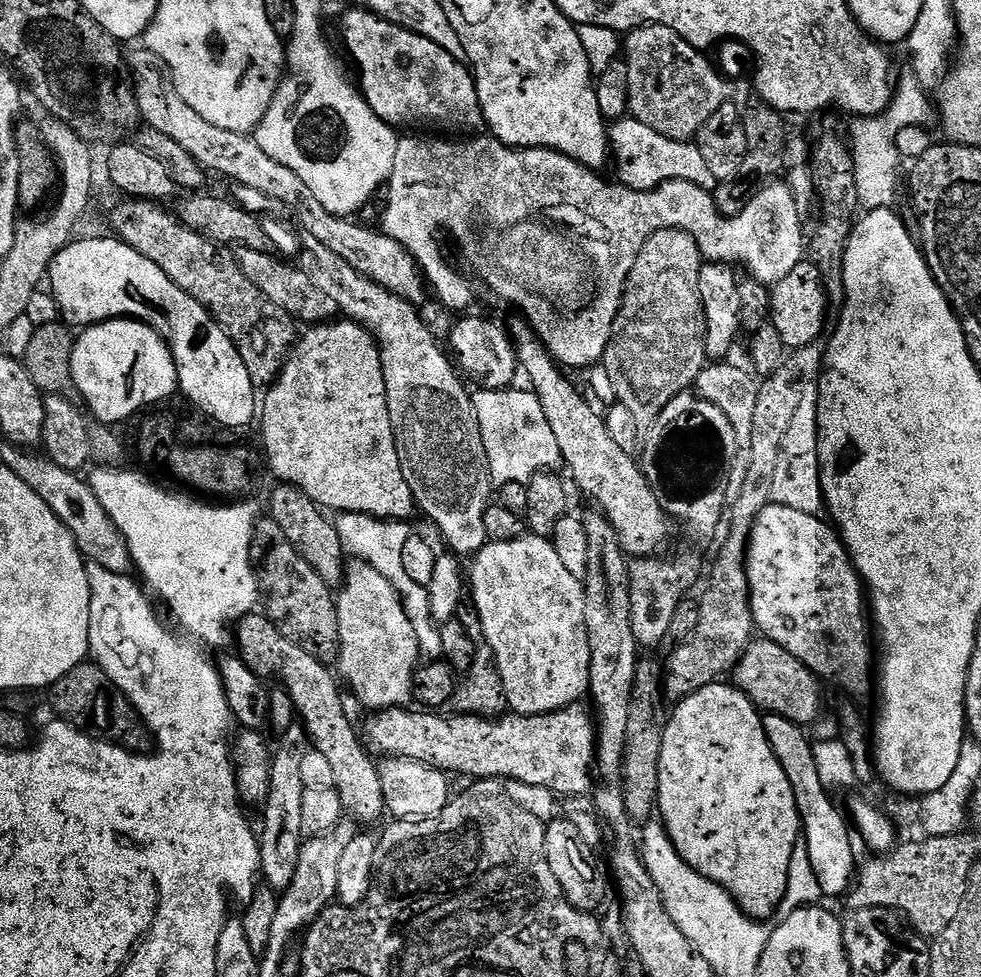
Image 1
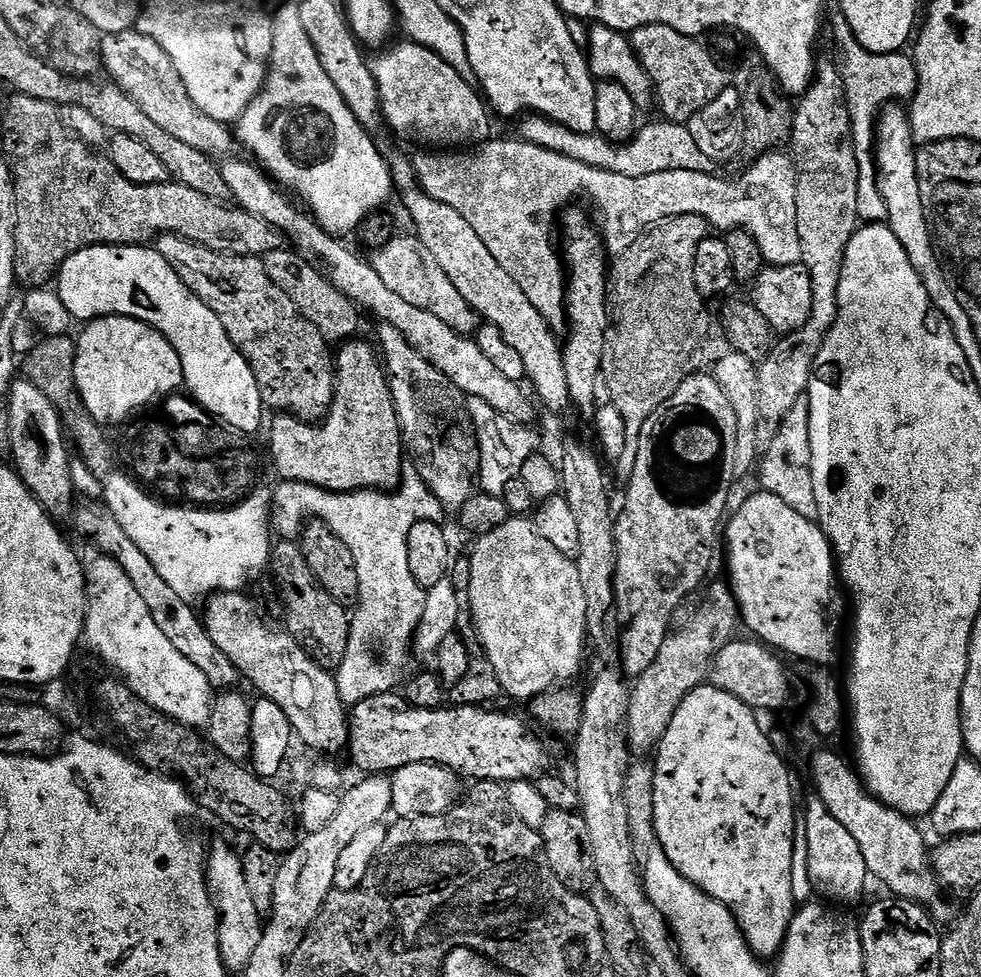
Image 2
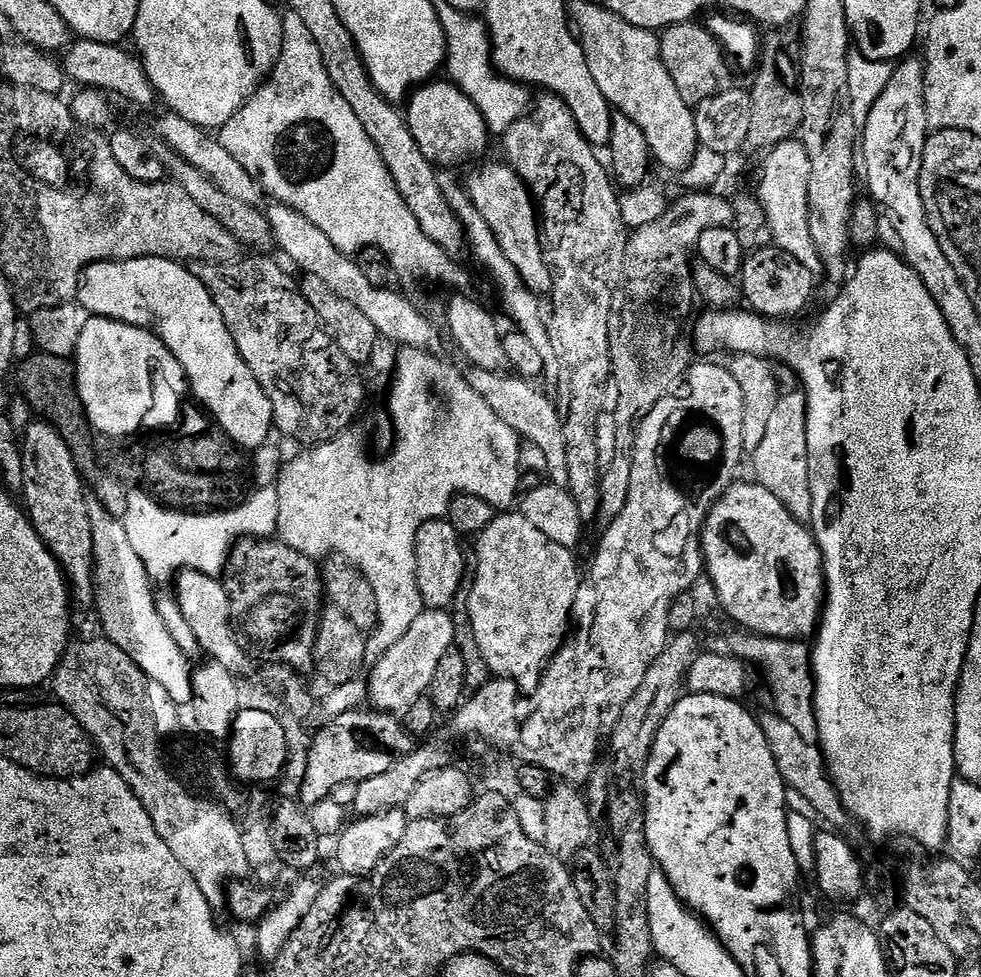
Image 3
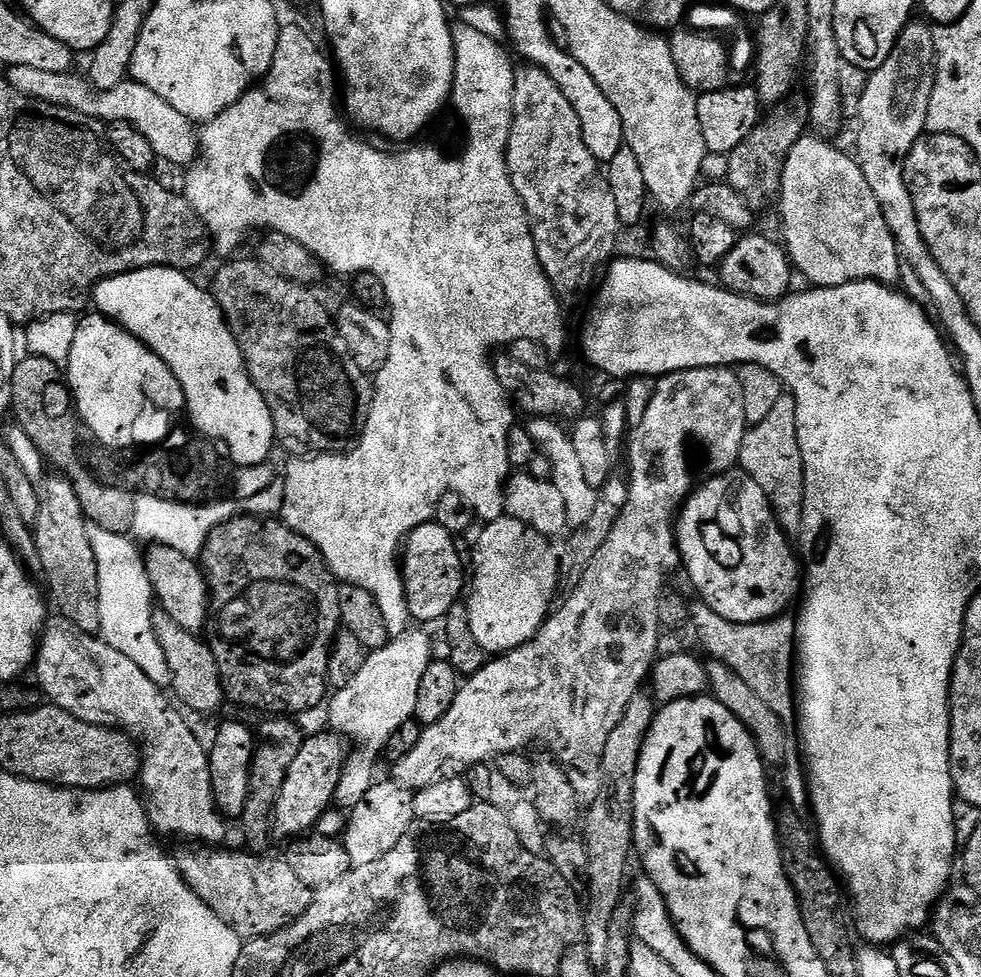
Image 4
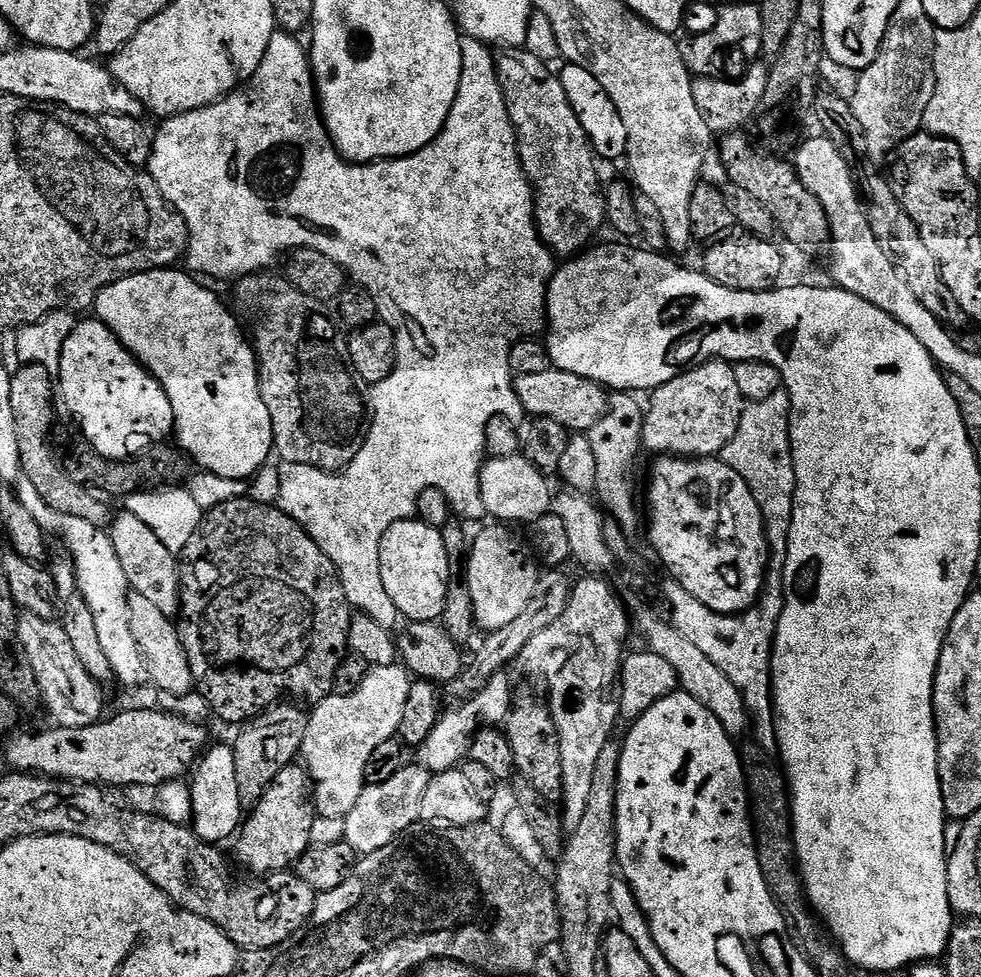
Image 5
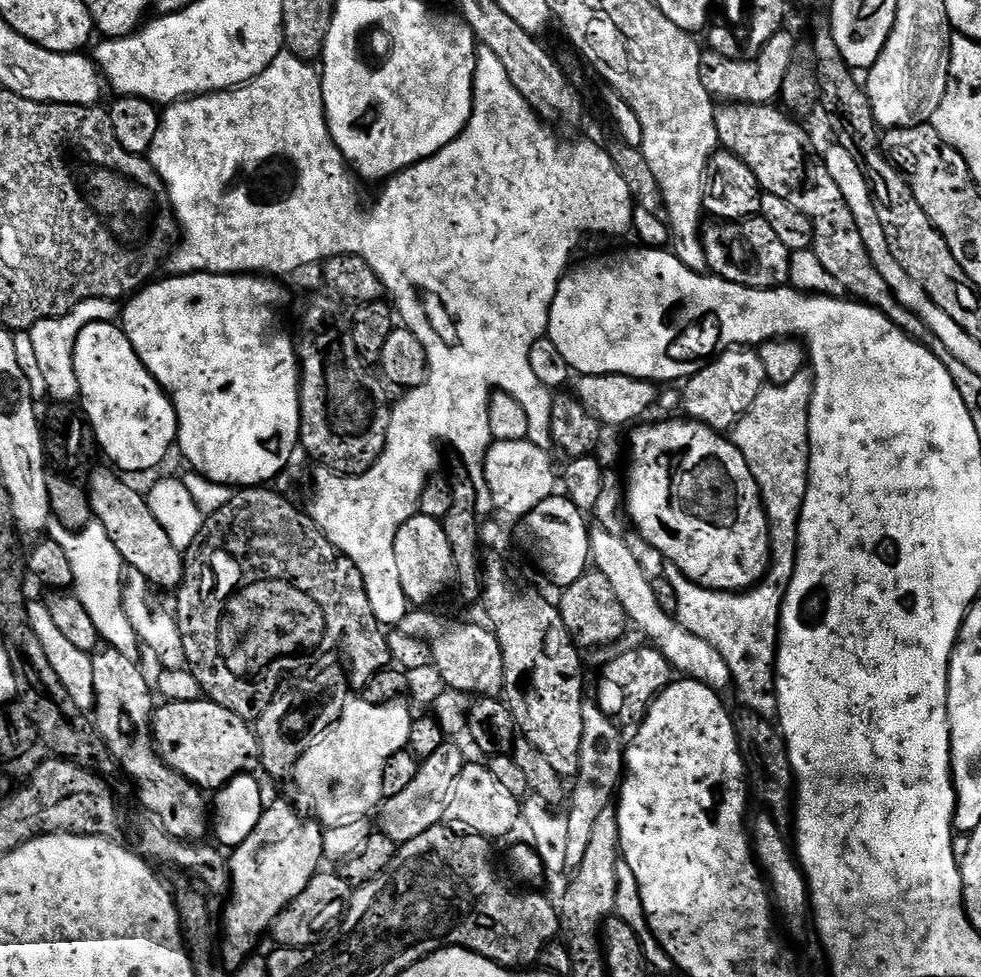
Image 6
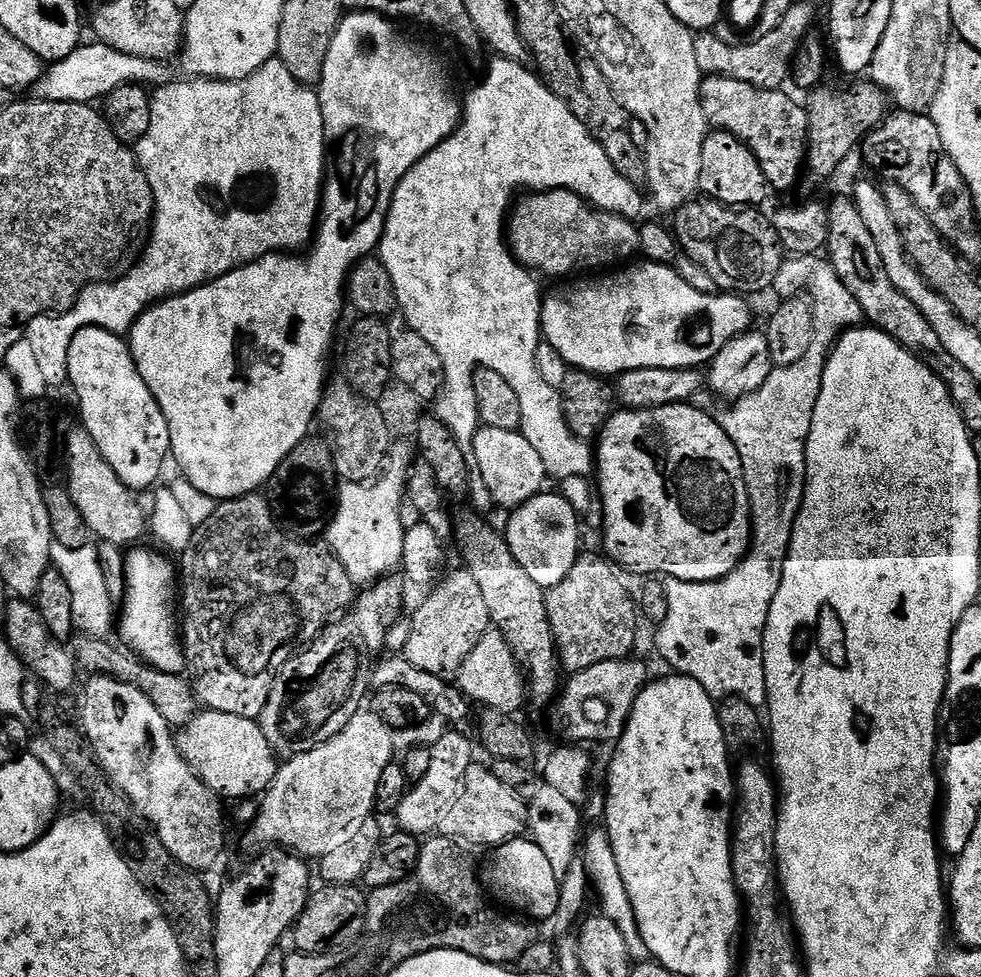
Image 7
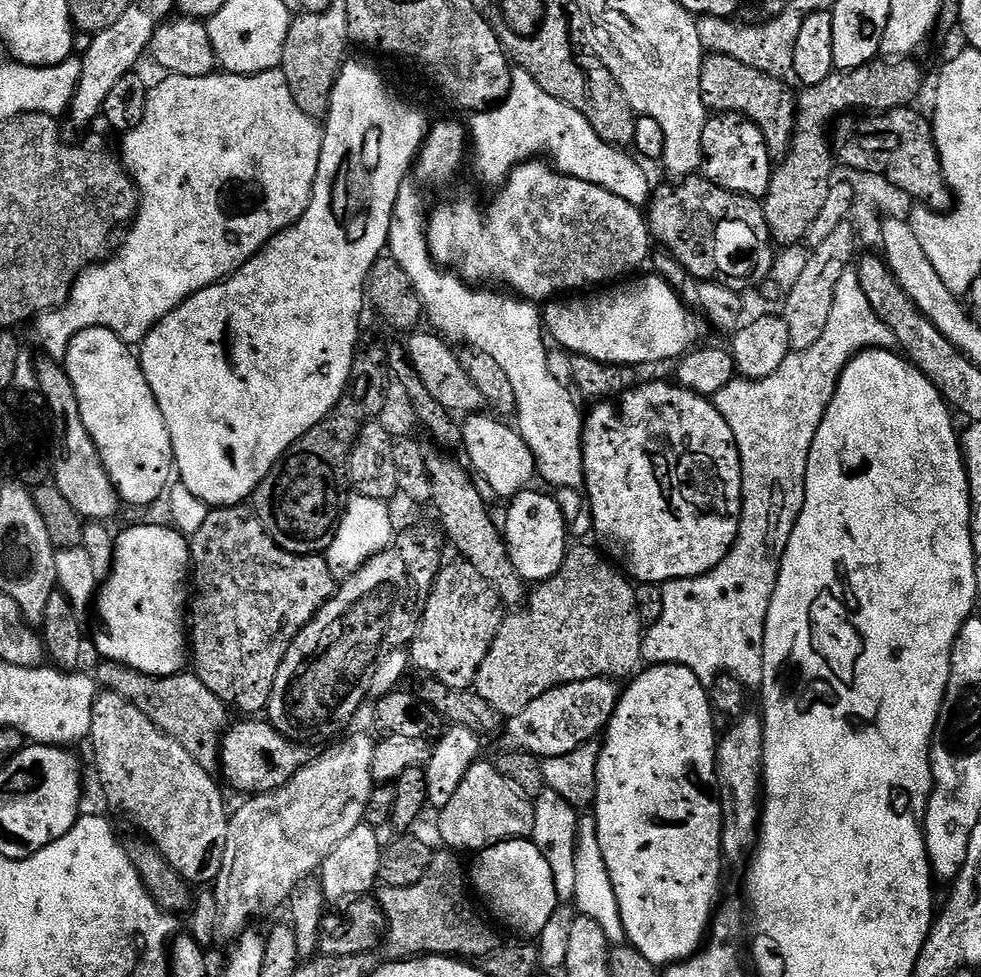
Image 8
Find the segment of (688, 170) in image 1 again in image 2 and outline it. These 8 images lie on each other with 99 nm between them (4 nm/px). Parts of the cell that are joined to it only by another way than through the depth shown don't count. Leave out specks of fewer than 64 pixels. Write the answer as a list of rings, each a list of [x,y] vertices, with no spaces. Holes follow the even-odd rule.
[[[529,115],[523,121],[525,137],[535,143],[551,146],[558,154],[574,158],[586,166],[606,170],[614,174],[626,174],[626,178],[646,178],[646,174],[662,174],[666,170],[694,170],[695,172],[712,172],[714,162],[698,150],[690,130],[682,124],[659,122],[648,124],[639,129],[627,144],[613,144],[604,135],[590,132],[575,132],[566,126],[556,124],[545,116]]]

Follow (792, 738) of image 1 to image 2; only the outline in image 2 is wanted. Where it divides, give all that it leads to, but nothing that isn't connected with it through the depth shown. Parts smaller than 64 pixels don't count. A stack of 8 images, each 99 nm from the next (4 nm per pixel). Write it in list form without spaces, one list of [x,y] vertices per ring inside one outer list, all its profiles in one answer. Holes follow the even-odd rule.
[[[817,796],[806,804],[806,818],[802,820],[802,834],[807,840],[807,872],[815,895],[823,901],[850,904],[858,901],[870,880],[864,856],[858,842],[828,812]]]

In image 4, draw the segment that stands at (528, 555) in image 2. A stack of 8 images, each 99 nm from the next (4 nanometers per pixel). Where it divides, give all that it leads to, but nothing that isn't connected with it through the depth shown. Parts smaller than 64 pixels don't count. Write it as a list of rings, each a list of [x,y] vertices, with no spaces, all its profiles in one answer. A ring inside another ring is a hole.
[[[507,514],[498,520],[485,523],[480,537],[476,540],[476,553],[472,556],[472,572],[470,568],[470,591],[467,593],[468,605],[466,611],[469,618],[469,629],[474,636],[474,642],[487,654],[507,654],[516,648],[527,644],[540,630],[549,615],[548,603],[552,600],[554,588],[536,584],[536,576],[532,576],[532,568],[528,568],[528,560],[524,560],[524,552],[516,548],[520,540],[528,540],[524,536],[524,524],[512,524],[512,516]]]

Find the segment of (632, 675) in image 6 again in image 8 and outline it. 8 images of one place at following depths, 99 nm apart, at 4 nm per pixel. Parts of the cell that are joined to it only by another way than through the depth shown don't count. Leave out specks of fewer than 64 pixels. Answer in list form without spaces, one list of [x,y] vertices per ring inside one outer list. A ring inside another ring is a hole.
[[[599,676],[546,690],[546,694],[534,698],[534,702],[526,706],[526,710],[507,717],[506,727],[503,729],[507,747],[517,752],[528,752],[532,756],[547,758],[566,756],[571,751],[578,750],[584,743],[595,741],[607,728],[616,704],[620,701],[621,689],[616,688],[616,684],[615,679]]]

